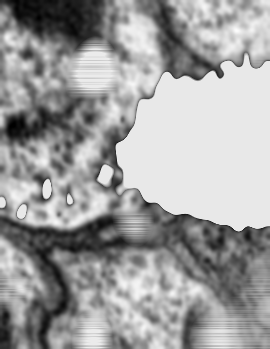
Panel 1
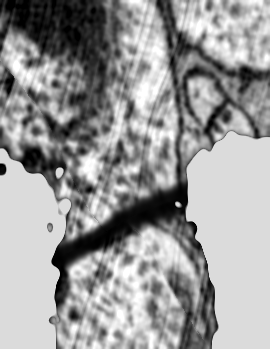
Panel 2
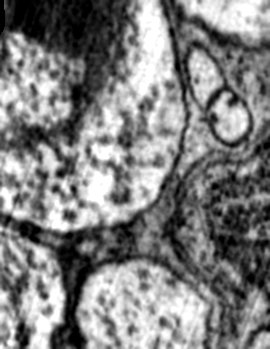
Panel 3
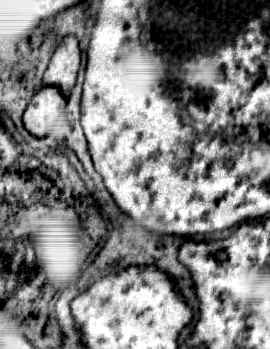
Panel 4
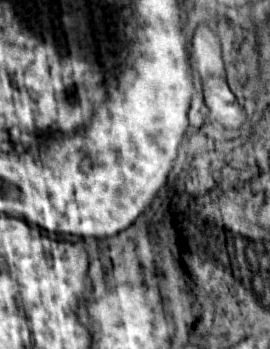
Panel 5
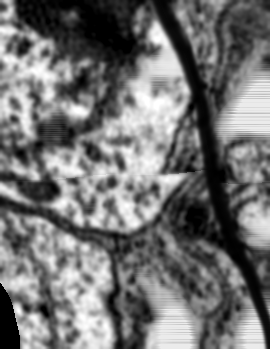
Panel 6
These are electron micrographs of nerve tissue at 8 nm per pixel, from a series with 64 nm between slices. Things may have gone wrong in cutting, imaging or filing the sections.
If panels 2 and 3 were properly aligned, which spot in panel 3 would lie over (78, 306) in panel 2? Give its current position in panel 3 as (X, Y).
(84, 322)

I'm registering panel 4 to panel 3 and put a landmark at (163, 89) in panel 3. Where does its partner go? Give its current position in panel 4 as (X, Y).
(106, 89)

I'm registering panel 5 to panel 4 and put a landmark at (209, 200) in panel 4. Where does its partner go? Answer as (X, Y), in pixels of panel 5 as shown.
(60, 200)

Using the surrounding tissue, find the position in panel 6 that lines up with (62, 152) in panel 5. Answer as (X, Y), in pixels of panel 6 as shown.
(65, 146)

